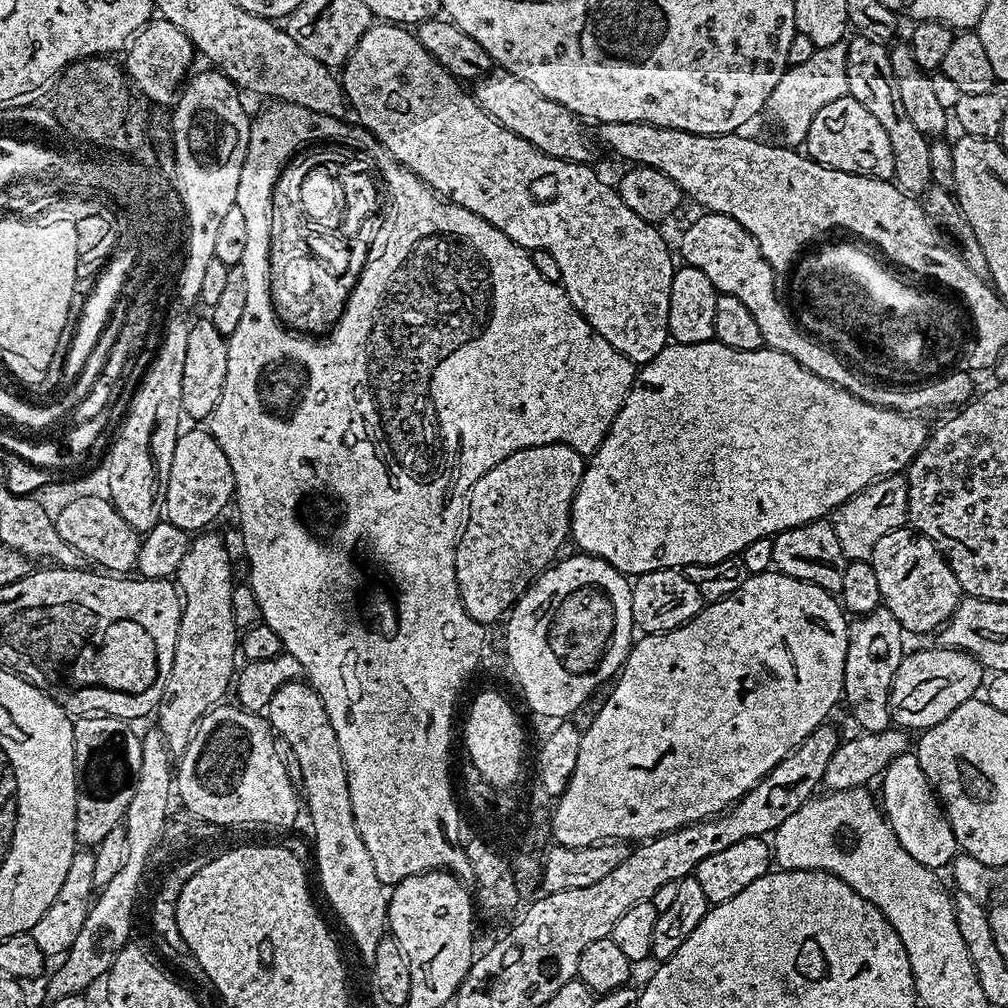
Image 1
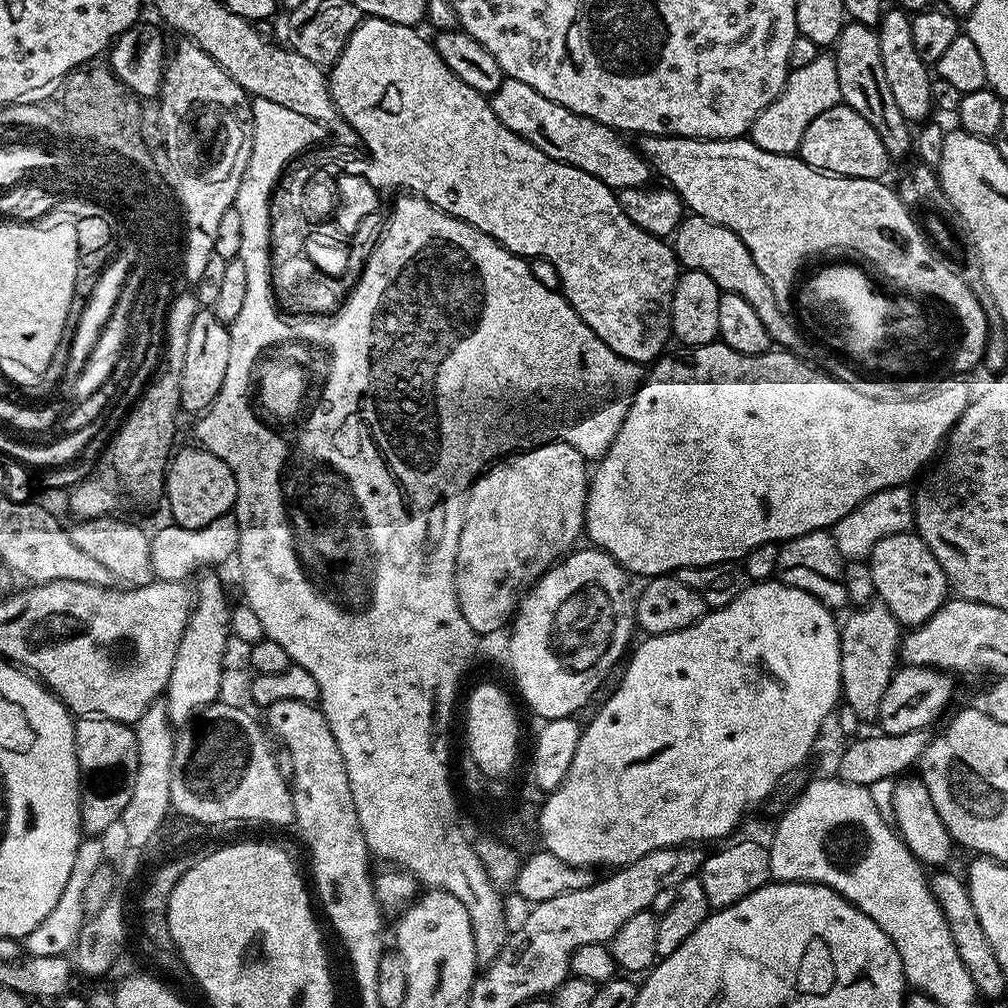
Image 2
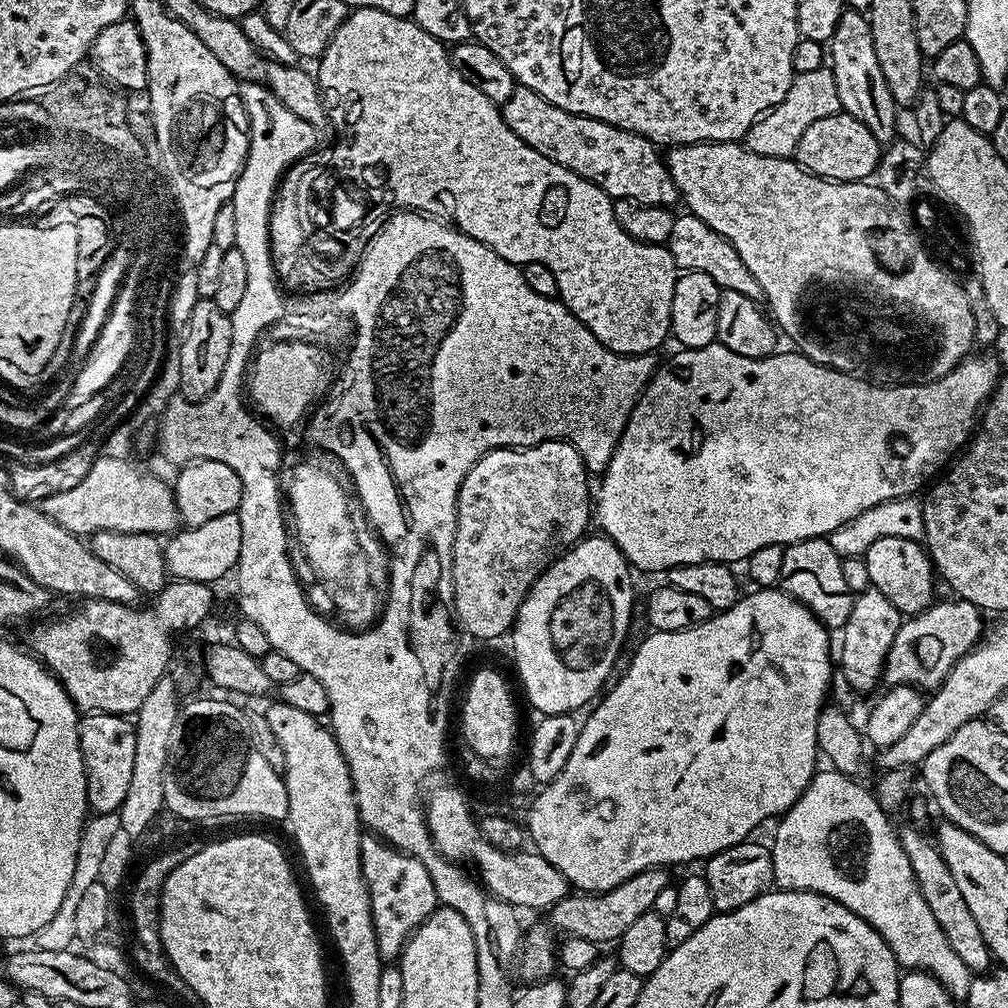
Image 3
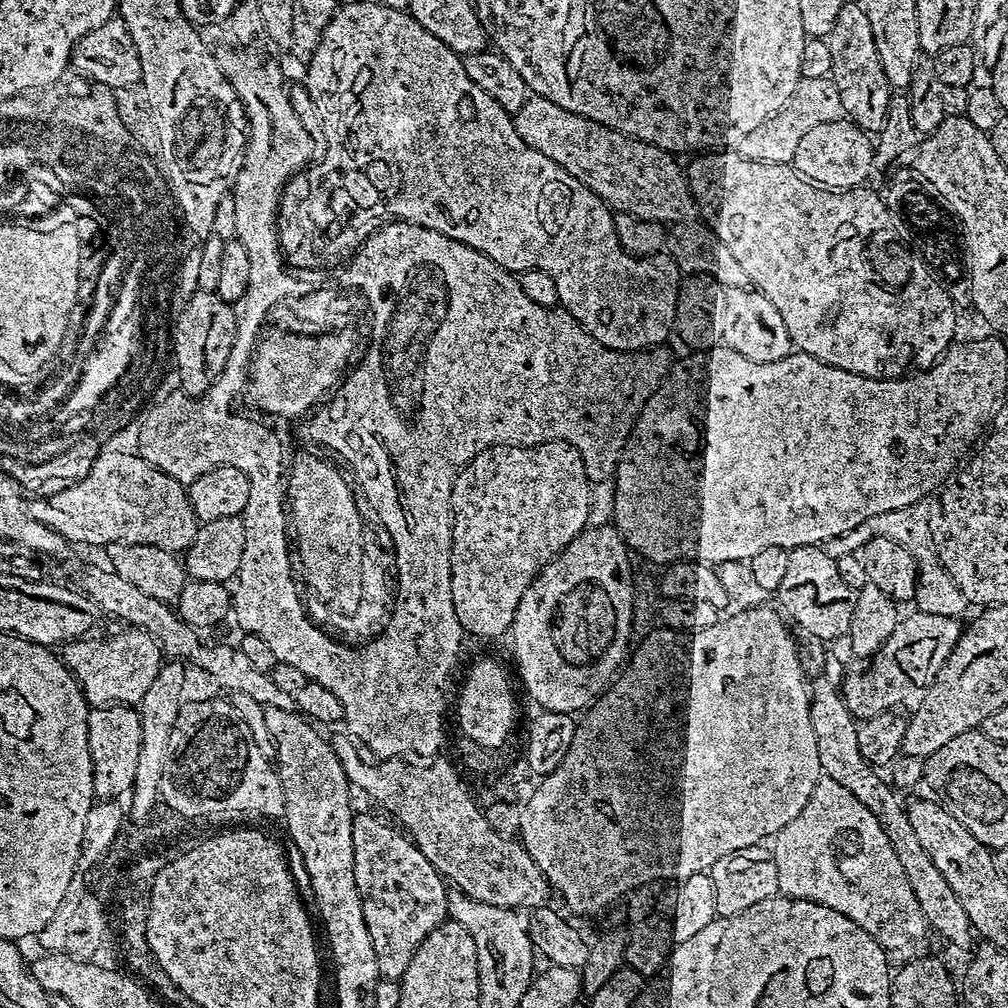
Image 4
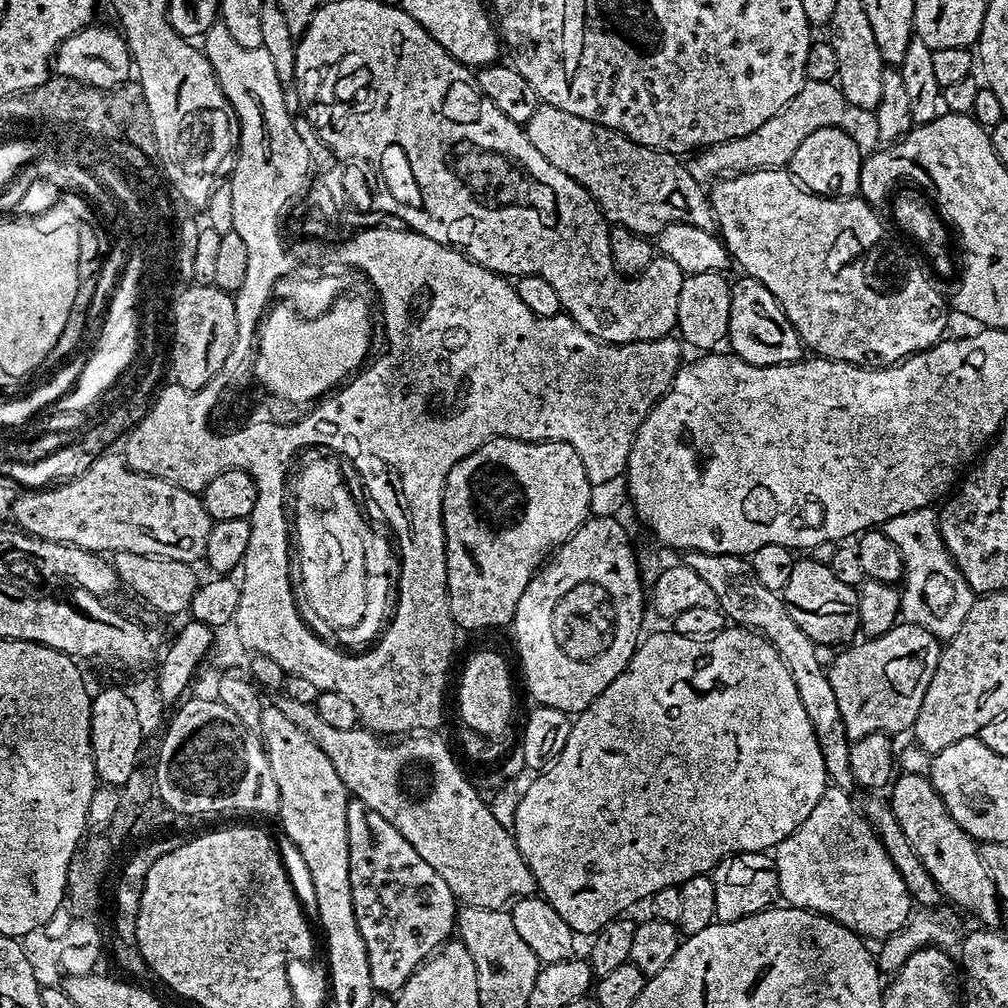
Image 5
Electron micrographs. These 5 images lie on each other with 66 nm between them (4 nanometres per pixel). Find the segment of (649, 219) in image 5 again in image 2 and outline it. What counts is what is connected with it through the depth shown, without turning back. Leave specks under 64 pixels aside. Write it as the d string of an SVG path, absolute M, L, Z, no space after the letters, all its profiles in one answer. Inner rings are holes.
M505 78L498 86L498 90L491 93L490 103L502 126L518 134L538 150L542 150L542 154L563 164L574 166L578 170L586 170L586 174L598 178L608 188L613 190L628 187L642 188L651 181L648 179L653 179L652 166L645 160L639 147L632 145L631 148L624 141L627 139L615 128L586 118L538 94L538 90L534 90L534 86L526 86L526 82Z

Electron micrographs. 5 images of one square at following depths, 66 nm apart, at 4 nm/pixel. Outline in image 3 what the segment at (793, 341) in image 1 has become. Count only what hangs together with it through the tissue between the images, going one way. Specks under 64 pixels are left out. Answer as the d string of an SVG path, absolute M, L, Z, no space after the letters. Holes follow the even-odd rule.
M683 215L675 217L673 230L670 231L666 243L677 269L710 274L710 278L714 278L714 282L721 290L726 288L738 290L738 294L746 294L746 298L757 302L763 301L762 286L758 286L758 278L754 278L750 270L746 270L746 262L742 262L738 250L734 250L734 246L730 246L730 242L722 238L722 234L710 230L710 226L706 226L706 222L702 222L697 216Z

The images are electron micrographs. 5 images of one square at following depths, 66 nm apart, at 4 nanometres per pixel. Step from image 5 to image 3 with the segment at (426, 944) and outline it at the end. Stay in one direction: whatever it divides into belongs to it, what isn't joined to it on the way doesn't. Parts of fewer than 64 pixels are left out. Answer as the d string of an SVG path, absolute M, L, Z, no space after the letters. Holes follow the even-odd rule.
M364 834L360 838L360 861L364 885L368 887L368 901L372 911L372 925L376 931L376 945L381 961L399 961L404 945L412 937L418 926L430 918L432 911L438 907L434 882L418 862L418 858L407 856L393 848L387 840L375 834Z

